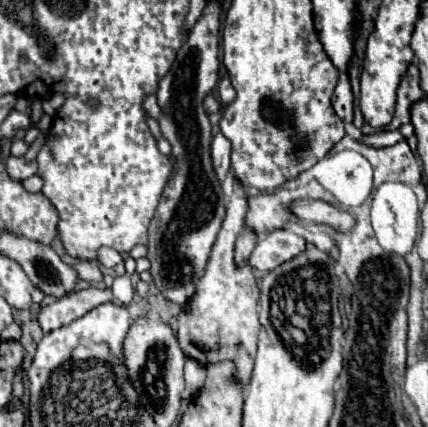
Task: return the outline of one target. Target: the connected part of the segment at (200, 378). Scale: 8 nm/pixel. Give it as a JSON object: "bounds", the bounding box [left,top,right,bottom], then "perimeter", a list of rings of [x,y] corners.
{"bounds":[182,359,206,399],"perimeter":[[[188,359],[184,365],[184,379],[186,379],[186,389],[182,393],[184,399],[190,399],[194,393],[198,393],[202,389],[202,383],[206,379],[206,369],[196,363],[194,359]]]}

